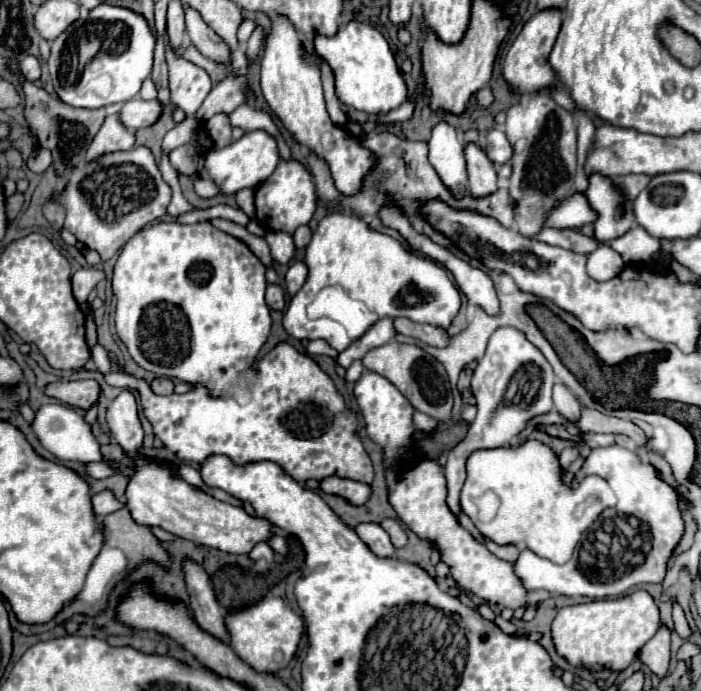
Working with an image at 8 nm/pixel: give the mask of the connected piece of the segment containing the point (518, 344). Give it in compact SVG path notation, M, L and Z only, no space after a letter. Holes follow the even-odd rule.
M502 326L498 328L490 340L484 358L478 362L474 374L472 374L472 392L478 400L478 414L476 420L470 424L470 430L466 438L456 444L448 452L448 462L446 462L446 480L448 480L448 506L454 514L460 510L460 490L466 478L466 458L476 452L476 450L490 450L490 448L500 448L500 446L510 446L514 438L526 428L526 424L540 416L552 412L552 386L556 384L556 374L550 366L550 362L528 342L526 334L522 330L516 330L514 326ZM498 356L498 362L492 362L492 358ZM524 370L524 408L520 408L520 402L512 402L514 398L508 398L508 388L516 372Z

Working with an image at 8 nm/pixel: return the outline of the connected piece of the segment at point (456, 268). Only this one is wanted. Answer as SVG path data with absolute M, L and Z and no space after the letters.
M416 236L416 240L412 240L412 246L420 248L426 256L440 262L446 270L452 272L458 288L466 294L468 304L478 304L488 314L498 312L500 304L498 304L498 298L496 298L496 290L494 290L494 284L492 284L492 280L486 272L472 268L464 260L456 258L452 252L430 242L426 236Z

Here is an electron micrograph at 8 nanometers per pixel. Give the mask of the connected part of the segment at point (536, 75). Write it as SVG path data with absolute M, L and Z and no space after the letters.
M546 8L546 10L538 10L522 28L522 32L518 34L518 38L512 42L504 66L502 66L502 76L506 78L506 82L520 92L538 92L538 90L546 90L552 86L552 82L556 80L556 74L552 70L552 66L548 64L548 56L550 50L558 38L560 32L560 24L562 24L562 8Z

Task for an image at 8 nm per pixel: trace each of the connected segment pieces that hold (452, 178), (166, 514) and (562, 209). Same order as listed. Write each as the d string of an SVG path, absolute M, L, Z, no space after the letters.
M438 122L432 128L432 136L428 140L428 160L432 168L438 172L442 182L456 194L462 196L468 184L466 166L464 166L464 144L458 138L458 132L448 122Z
M150 464L138 466L126 488L126 504L132 518L144 526L160 526L180 538L204 544L228 554L248 554L260 540L268 540L270 522L250 516L244 508L216 500L198 488L176 478L174 472Z
M572 192L568 198L558 202L552 210L548 210L548 218L544 228L556 230L580 230L586 224L596 222L596 212L590 208L584 192Z

